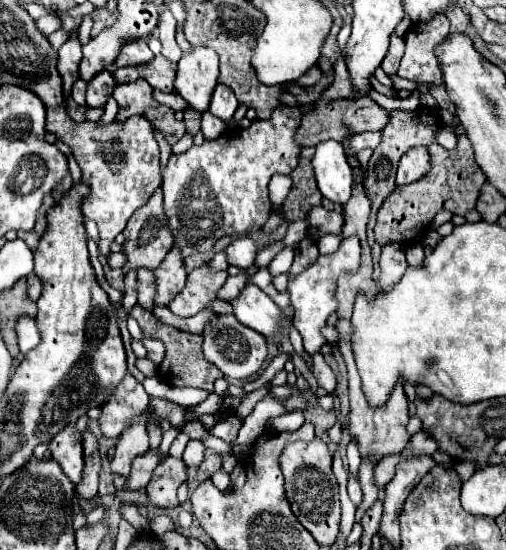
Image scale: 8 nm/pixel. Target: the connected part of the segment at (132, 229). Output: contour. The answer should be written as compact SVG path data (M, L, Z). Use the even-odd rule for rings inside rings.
M155 191L151 195L151 199L131 215L127 227L123 229L123 235L125 235L125 243L121 245L121 251L125 255L123 275L129 269L139 269L139 267L155 269L155 267L159 267L159 263L165 259L167 251L171 251L171 247L173 247L173 235L167 229L167 219L163 215L163 193L161 191Z

